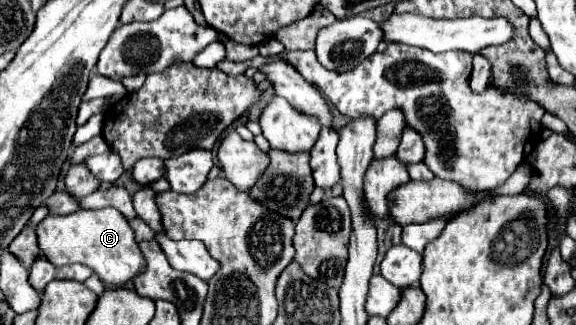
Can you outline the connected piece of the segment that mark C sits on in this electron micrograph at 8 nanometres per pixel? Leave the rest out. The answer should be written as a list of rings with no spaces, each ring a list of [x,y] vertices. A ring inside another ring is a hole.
[[[100,208],[100,210],[76,210],[68,216],[46,216],[38,228],[38,246],[48,262],[56,268],[68,264],[84,264],[92,268],[104,284],[124,286],[132,282],[140,272],[144,272],[146,262],[134,240],[134,232],[128,220],[116,208]]]

